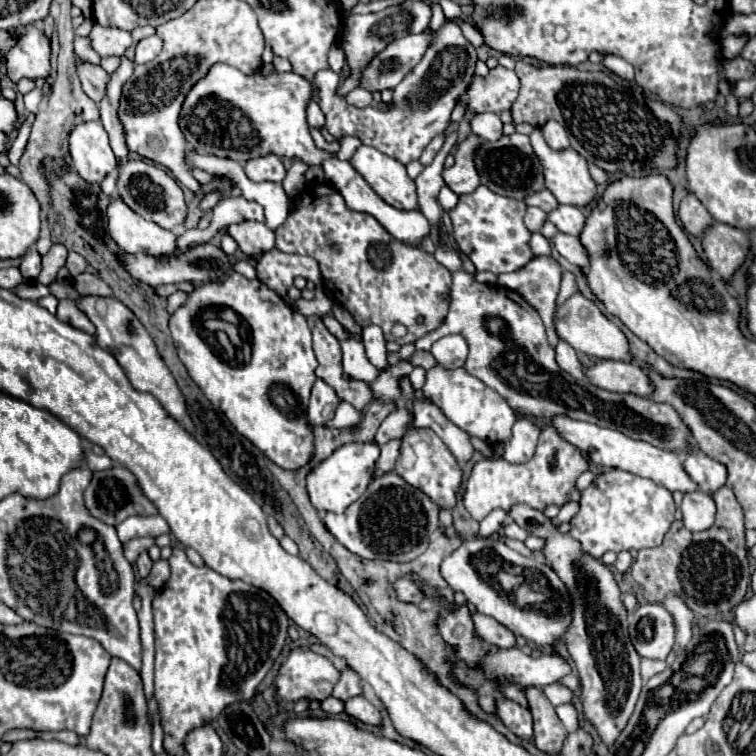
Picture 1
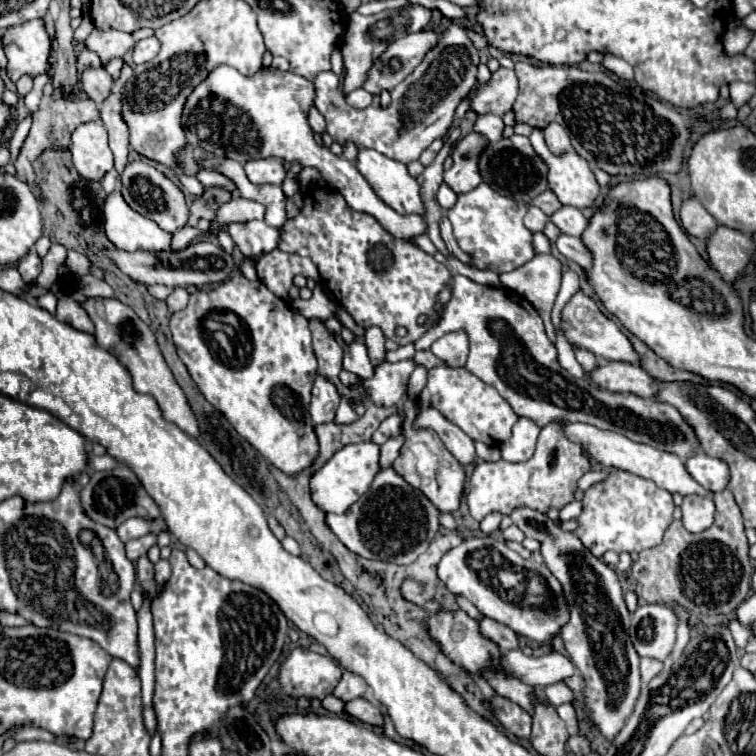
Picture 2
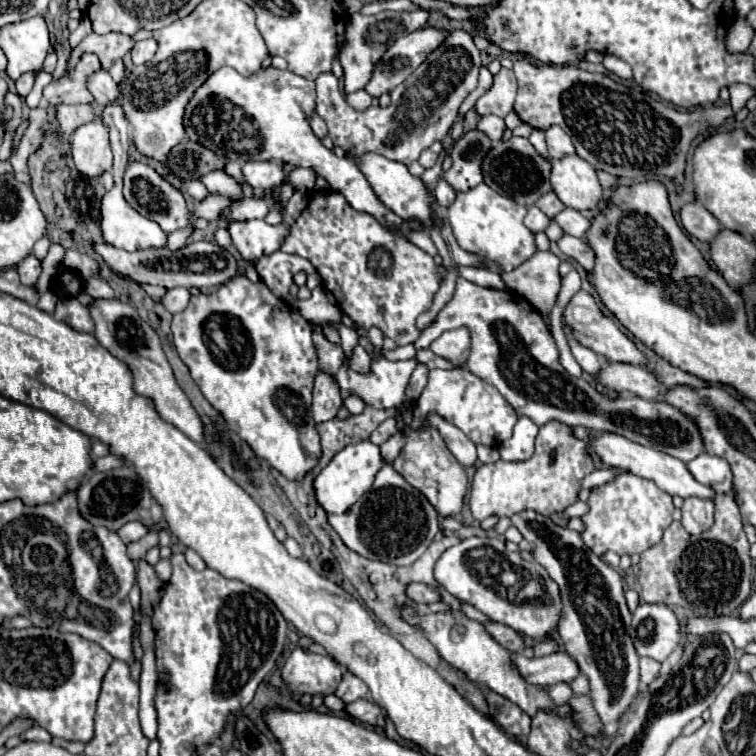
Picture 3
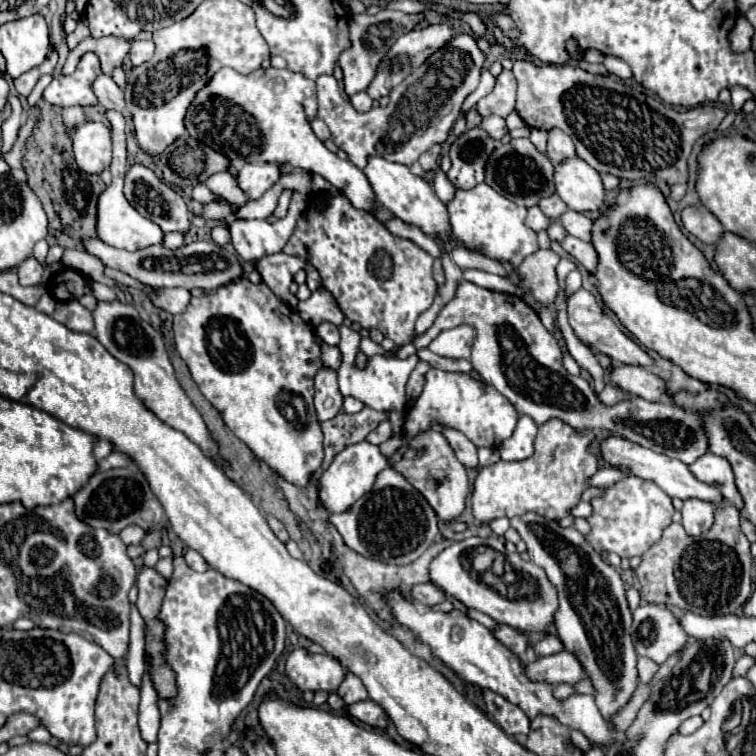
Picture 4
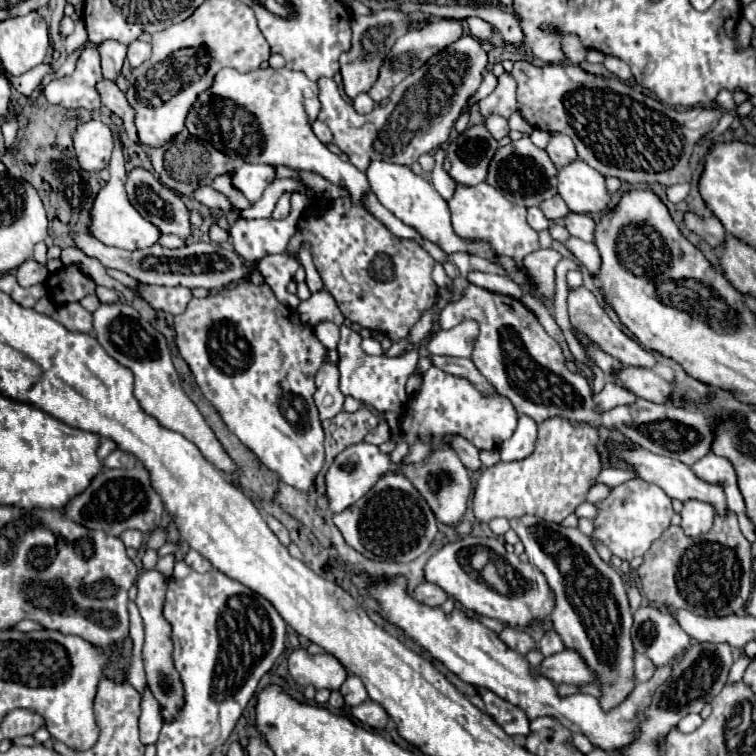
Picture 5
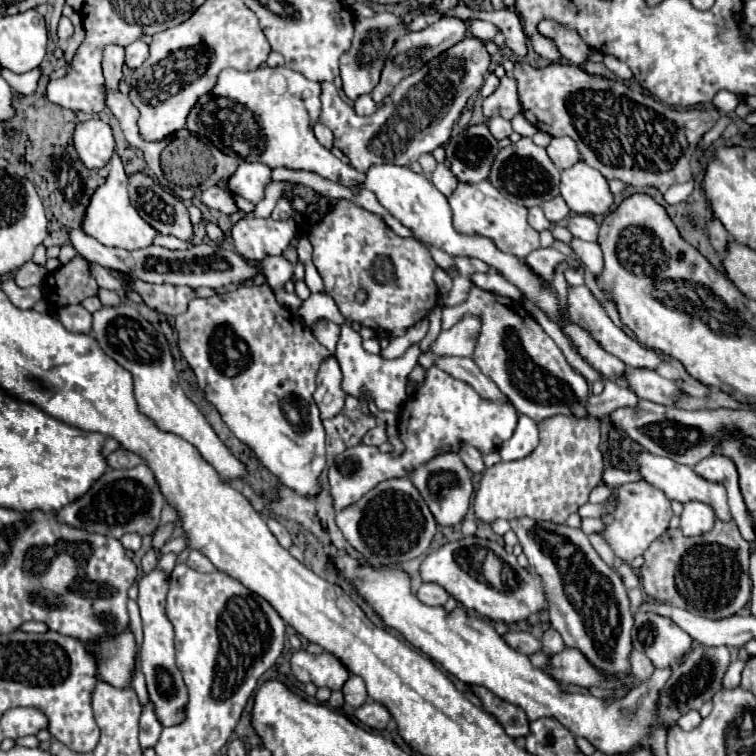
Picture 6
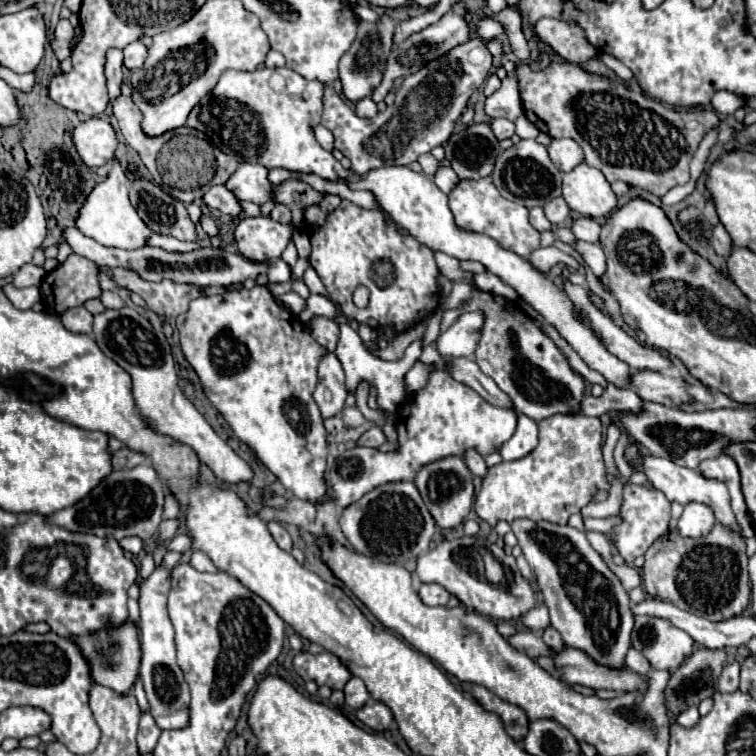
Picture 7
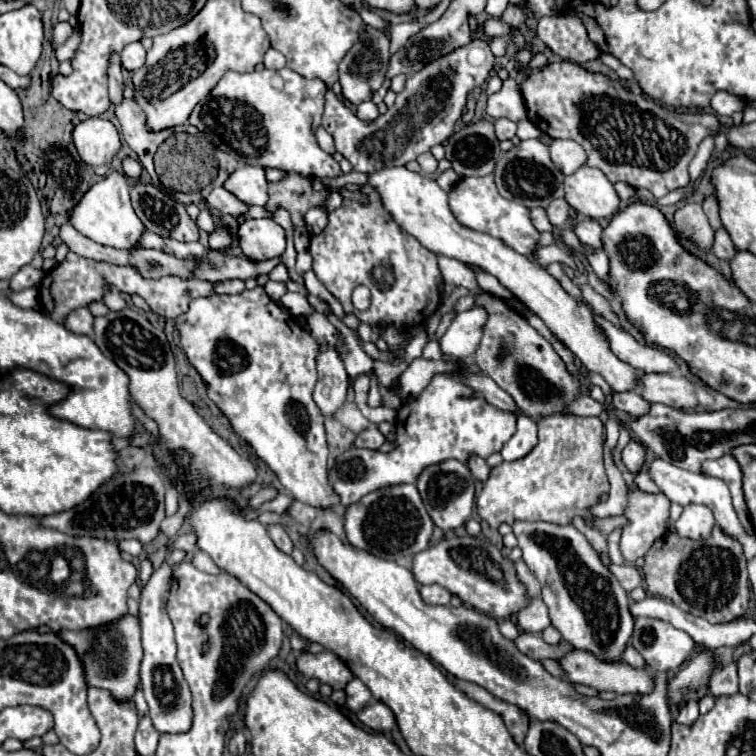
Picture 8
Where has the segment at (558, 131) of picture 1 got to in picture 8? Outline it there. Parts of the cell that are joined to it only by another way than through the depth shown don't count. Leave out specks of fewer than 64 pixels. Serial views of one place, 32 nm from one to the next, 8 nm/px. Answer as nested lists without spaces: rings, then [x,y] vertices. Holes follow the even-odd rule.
[[[552,140],[550,156],[564,176],[574,174],[580,166],[586,164],[586,152],[574,140]]]

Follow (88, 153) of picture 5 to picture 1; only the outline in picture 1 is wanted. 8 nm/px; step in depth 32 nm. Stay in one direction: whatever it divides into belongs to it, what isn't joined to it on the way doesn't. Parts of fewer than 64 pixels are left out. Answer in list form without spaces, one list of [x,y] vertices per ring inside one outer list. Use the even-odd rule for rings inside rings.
[[[82,122],[70,134],[72,166],[86,182],[102,182],[116,168],[116,156],[100,122]]]

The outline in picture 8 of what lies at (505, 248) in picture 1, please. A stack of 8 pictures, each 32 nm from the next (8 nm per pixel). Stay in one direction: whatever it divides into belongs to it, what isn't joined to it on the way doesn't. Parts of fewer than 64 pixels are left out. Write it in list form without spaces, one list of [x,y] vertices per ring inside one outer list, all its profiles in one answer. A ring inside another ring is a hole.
[[[492,174],[480,176],[480,178],[470,176],[470,178],[462,178],[460,182],[456,182],[456,186],[450,190],[450,210],[460,224],[472,230],[496,236],[504,240],[504,244],[508,244],[510,248],[514,248],[516,252],[524,256],[530,256],[538,248],[540,232],[530,222],[530,210],[526,206],[520,206],[520,204],[514,204],[502,198],[500,192],[496,190]]]

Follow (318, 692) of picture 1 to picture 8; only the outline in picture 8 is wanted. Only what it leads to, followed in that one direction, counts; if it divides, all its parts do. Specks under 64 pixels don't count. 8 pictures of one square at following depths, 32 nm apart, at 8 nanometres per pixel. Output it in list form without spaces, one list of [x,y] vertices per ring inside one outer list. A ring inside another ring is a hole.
[[[328,650],[320,654],[304,652],[296,666],[306,678],[318,678],[322,684],[330,684],[334,690],[342,690],[354,678],[350,668],[334,652]]]

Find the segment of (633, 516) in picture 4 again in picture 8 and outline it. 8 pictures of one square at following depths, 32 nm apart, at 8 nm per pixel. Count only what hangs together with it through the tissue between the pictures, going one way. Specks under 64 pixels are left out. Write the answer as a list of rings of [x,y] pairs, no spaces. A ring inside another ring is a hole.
[[[642,490],[628,492],[628,508],[624,514],[630,520],[630,524],[624,526],[622,540],[620,540],[620,550],[628,562],[634,562],[636,558],[644,556],[654,544],[654,540],[666,532],[668,510],[670,510],[670,500],[664,494],[648,494]]]

